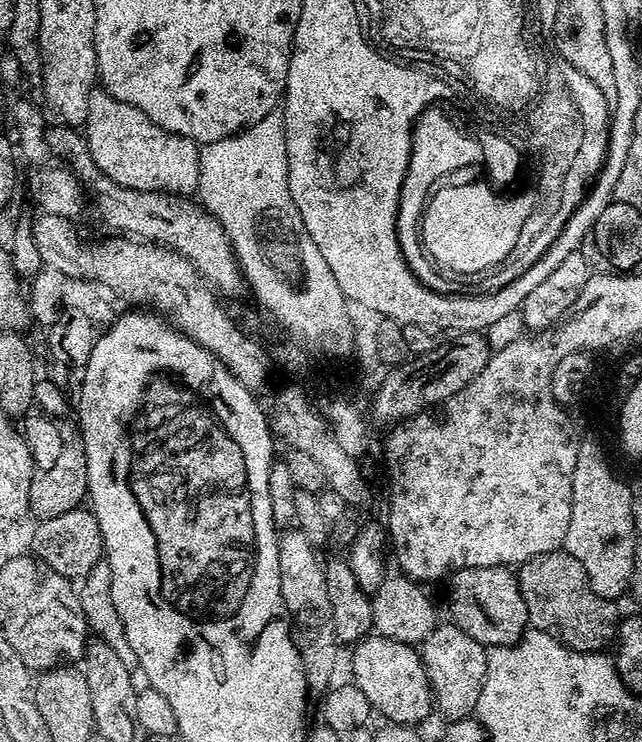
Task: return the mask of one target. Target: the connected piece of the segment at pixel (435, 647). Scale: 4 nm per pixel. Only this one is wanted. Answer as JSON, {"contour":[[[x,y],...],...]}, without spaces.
{"contour":[[[451,622],[441,623],[422,641],[422,659],[437,709],[440,708],[455,722],[471,717],[483,692],[487,676],[488,654],[485,645],[478,643]]]}

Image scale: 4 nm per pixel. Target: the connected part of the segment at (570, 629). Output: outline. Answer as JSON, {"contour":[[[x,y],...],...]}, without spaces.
{"contour":[[[567,550],[547,552],[525,560],[518,568],[518,579],[522,598],[526,602],[528,623],[535,631],[554,633],[560,643],[576,652],[604,652],[613,647],[618,636],[618,629],[622,619],[621,613],[616,613],[616,604],[611,600],[594,594],[590,582],[586,578],[586,570],[582,570],[582,562],[574,558]]]}

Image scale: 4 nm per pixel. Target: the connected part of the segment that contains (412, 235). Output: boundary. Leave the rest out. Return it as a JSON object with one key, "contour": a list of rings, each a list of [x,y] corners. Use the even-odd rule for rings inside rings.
{"contour":[[[436,106],[425,108],[416,119],[416,124],[412,128],[412,153],[408,159],[408,173],[404,176],[404,187],[400,189],[400,206],[398,209],[398,235],[403,259],[408,261],[409,268],[425,288],[431,288],[433,292],[441,294],[457,293],[459,284],[455,281],[447,281],[446,274],[435,273],[432,272],[432,268],[428,268],[428,263],[425,263],[423,258],[424,250],[416,213],[420,208],[421,199],[426,191],[430,190],[430,185],[437,178],[443,175],[448,176],[451,172],[452,128],[454,125],[454,120],[446,122],[446,118],[442,118],[442,110]],[[426,128],[434,128],[434,130],[426,132]],[[442,146],[448,146],[448,148],[442,148]]]}

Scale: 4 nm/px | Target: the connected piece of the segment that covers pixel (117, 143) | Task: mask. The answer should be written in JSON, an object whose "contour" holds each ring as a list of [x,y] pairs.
{"contour":[[[93,90],[90,94],[86,139],[98,170],[118,182],[118,186],[186,197],[191,197],[199,189],[200,148],[196,141],[162,130],[162,126],[150,122],[142,110],[118,102],[118,98],[106,90]]]}

